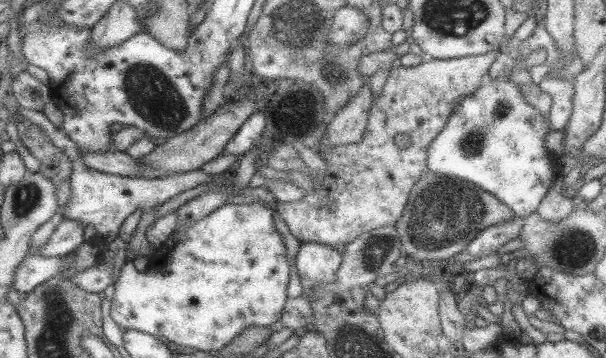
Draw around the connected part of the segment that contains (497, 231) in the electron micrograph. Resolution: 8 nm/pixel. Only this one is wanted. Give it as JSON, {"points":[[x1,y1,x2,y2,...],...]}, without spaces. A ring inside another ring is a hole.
{"points":[[517,217,511,222,490,226,468,244,465,252,475,259,495,254,507,242,518,239,523,223,524,219]]}

